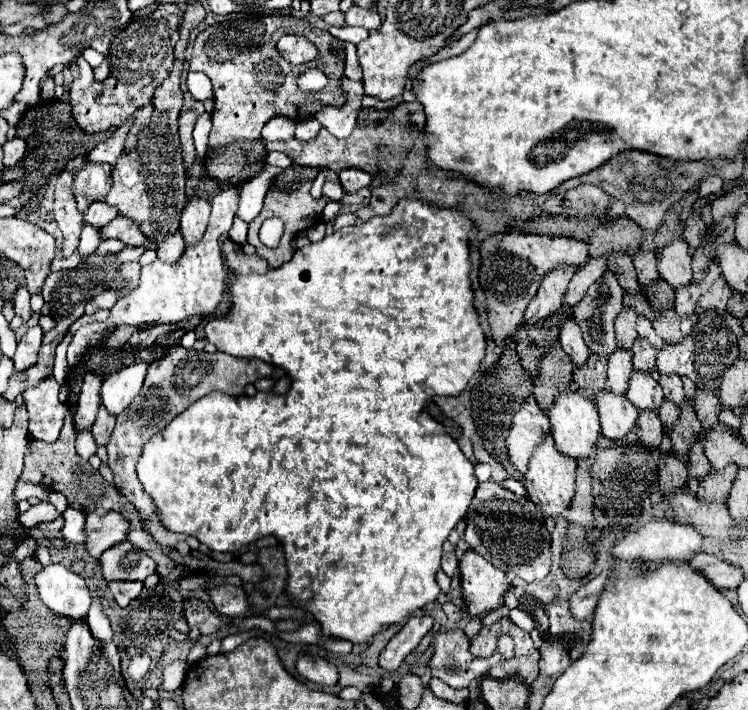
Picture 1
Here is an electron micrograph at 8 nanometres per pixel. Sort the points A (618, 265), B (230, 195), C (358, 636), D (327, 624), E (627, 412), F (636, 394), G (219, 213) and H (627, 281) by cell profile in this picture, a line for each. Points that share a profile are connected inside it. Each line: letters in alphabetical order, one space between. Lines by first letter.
A H
B G
C D
E
F

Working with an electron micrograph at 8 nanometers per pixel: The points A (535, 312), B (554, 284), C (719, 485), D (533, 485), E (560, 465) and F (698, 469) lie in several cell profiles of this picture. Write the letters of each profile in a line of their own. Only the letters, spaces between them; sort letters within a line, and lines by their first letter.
A B
C
D E
F

